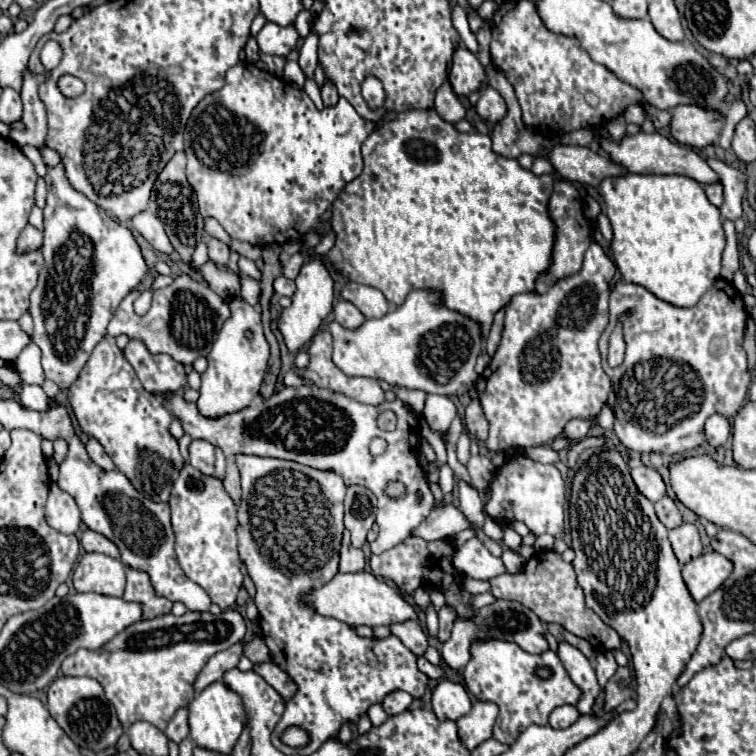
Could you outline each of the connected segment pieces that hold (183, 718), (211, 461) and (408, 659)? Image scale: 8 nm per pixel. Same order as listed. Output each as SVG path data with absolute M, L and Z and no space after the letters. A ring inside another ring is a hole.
M181 707L181 709L173 715L173 719L169 721L169 725L167 725L167 729L165 729L165 735L167 735L171 741L175 741L175 743L183 741L183 739L189 735L187 709L185 709L185 707Z
M195 439L189 447L189 463L197 467L203 475L215 473L215 447L207 441Z
M237 455L237 467L241 473L243 487L237 529L239 555L247 565L247 571L251 571L251 579L257 587L253 601L259 609L259 627L263 631L267 647L271 649L273 663L287 671L299 685L297 695L287 701L287 709L277 723L271 741L285 755L311 755L329 737L337 735L341 723L359 721L359 717L369 709L369 705L381 703L387 693L403 689L413 697L421 697L427 689L427 675L417 669L417 657L395 635L387 639L359 637L345 623L317 615L313 609L301 605L299 601L305 591L331 581L337 573L343 535L343 499L347 489L341 475L333 471L319 471L295 461L255 455ZM287 727L301 727L303 731L307 731L309 743L305 747L289 747L281 743L281 733Z

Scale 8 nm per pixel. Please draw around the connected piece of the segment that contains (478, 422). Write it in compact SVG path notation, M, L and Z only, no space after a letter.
M473 399L473 401L467 405L463 423L465 423L467 431L469 431L477 441L485 441L485 439L487 439L489 423L487 423L487 419L485 419L485 415L483 415L483 409L481 409L479 399Z

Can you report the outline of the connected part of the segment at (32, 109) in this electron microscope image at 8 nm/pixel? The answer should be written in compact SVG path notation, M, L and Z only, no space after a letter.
M29 69L23 73L23 87L21 87L21 99L23 99L23 125L25 131L11 131L9 139L13 139L19 147L31 145L35 149L45 147L47 139L47 111L43 107L43 101L39 99L39 83L41 75L31 75Z

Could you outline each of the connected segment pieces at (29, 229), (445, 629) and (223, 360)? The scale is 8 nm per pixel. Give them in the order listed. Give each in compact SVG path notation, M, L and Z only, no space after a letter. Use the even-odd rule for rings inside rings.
M27 225L27 227L21 231L19 241L17 241L17 249L19 249L19 253L39 249L41 245L43 245L43 233L39 233L39 229L35 229L33 225Z
M445 605L439 611L439 641L445 643L451 637L451 629L453 629L453 621L455 621L455 611Z
M241 297L233 299L231 319L219 331L219 337L211 353L207 355L209 367L201 375L201 389L197 399L199 413L203 417L217 419L219 415L229 415L247 407L259 395L263 373L267 369L267 359L269 359L269 343L263 335L261 313L255 307L251 307L247 301L243 301ZM247 331L253 333L251 339L247 337Z

